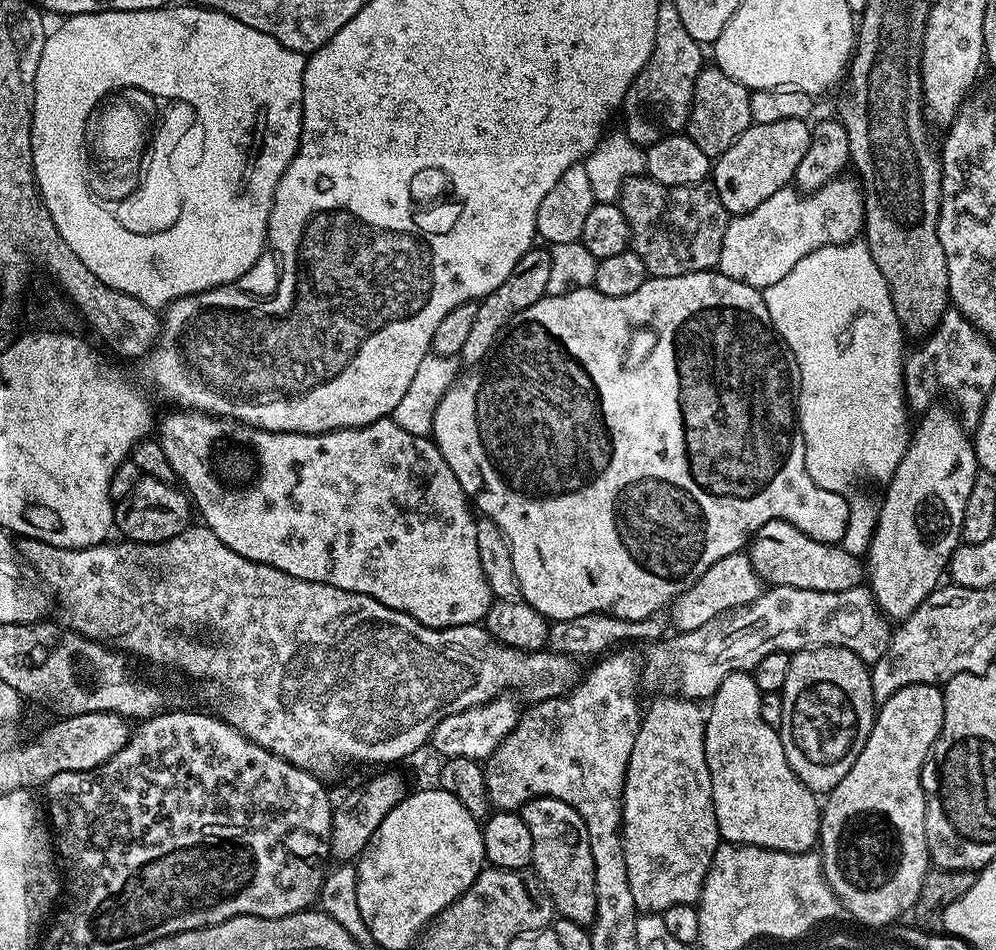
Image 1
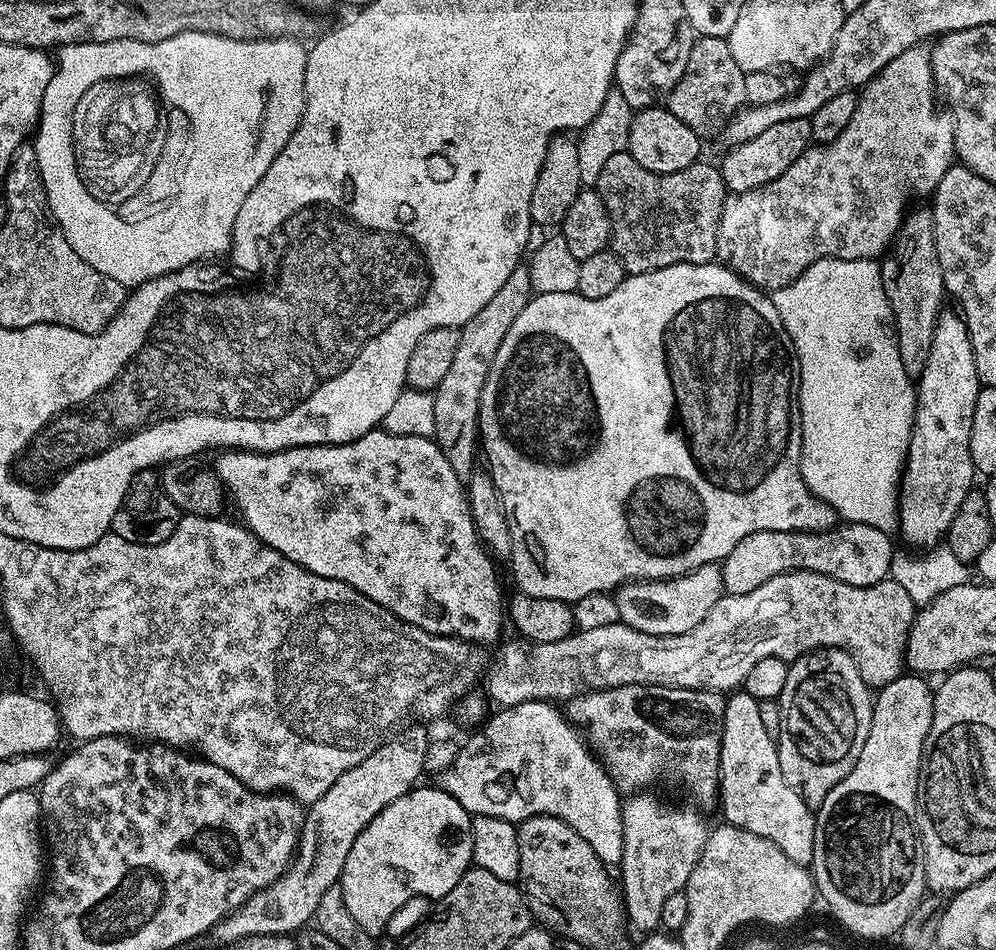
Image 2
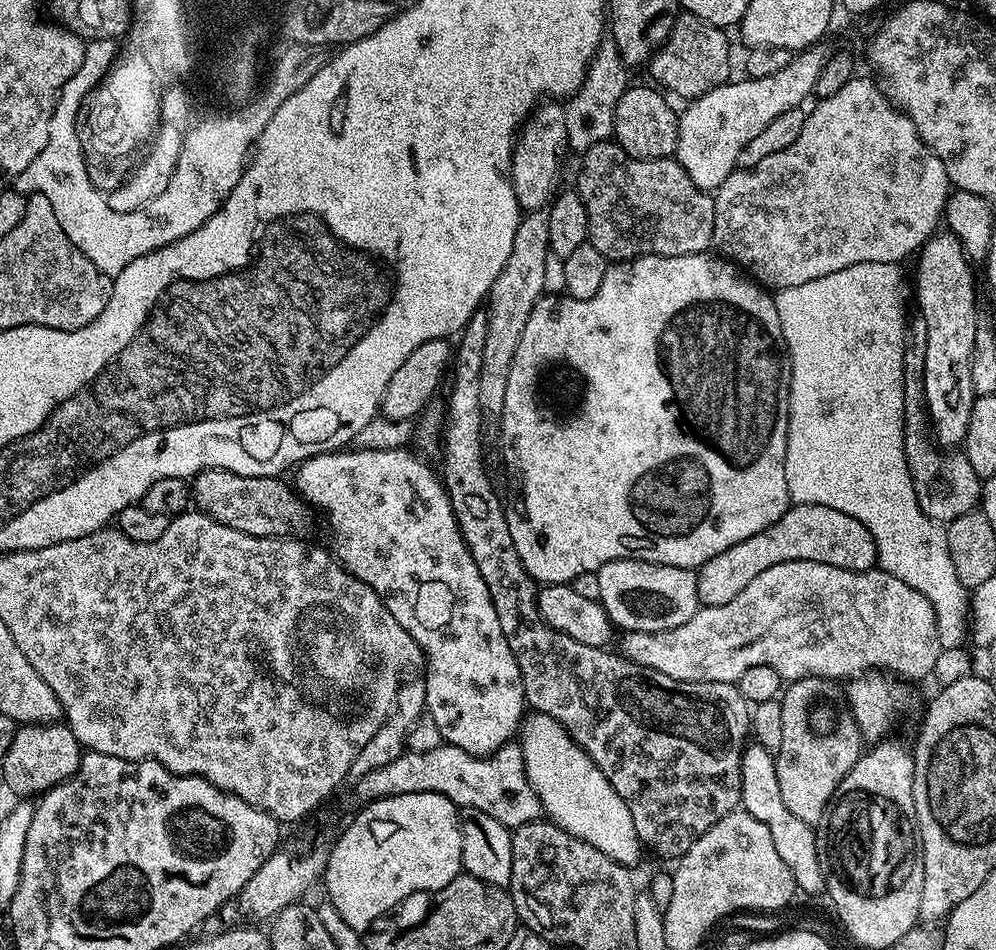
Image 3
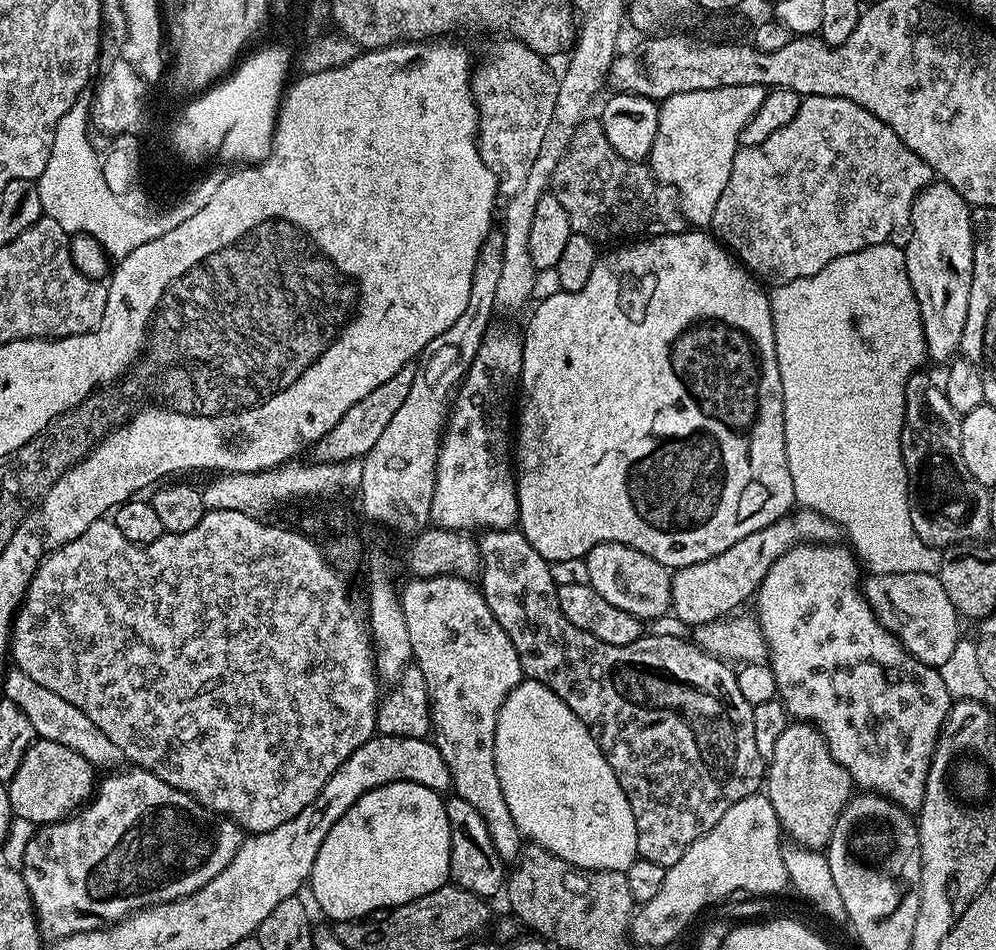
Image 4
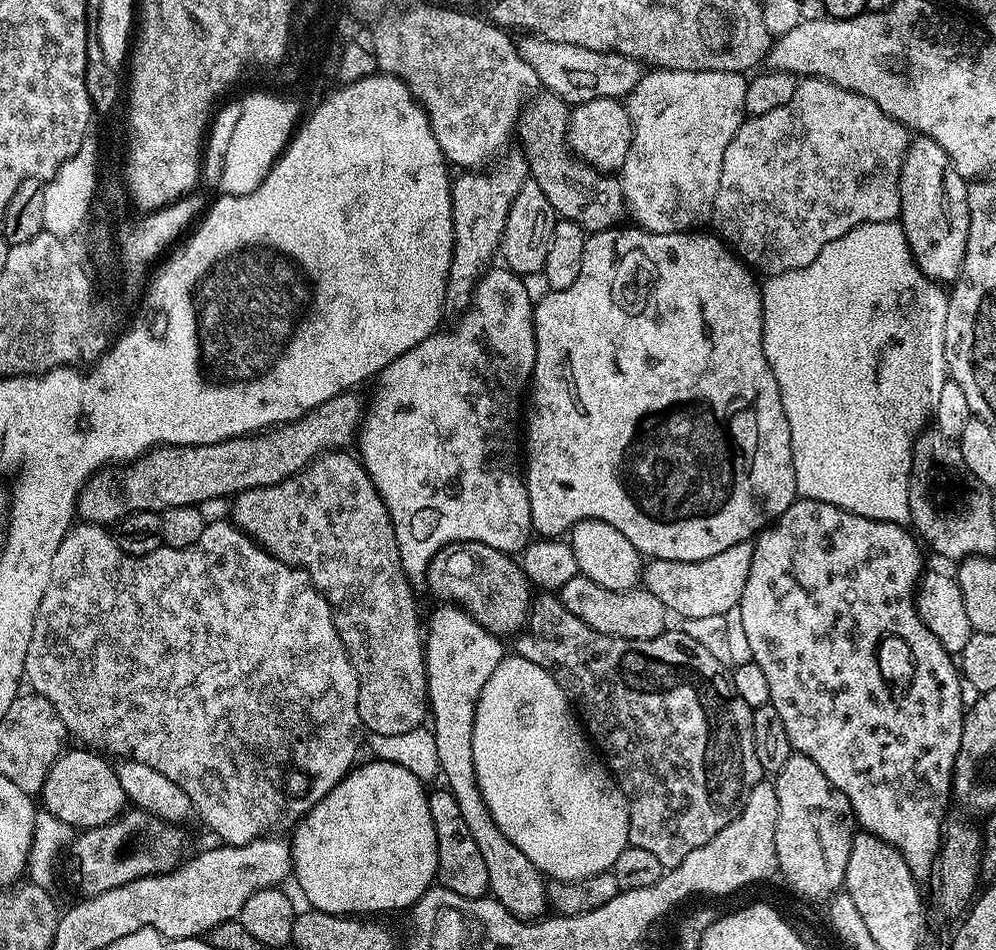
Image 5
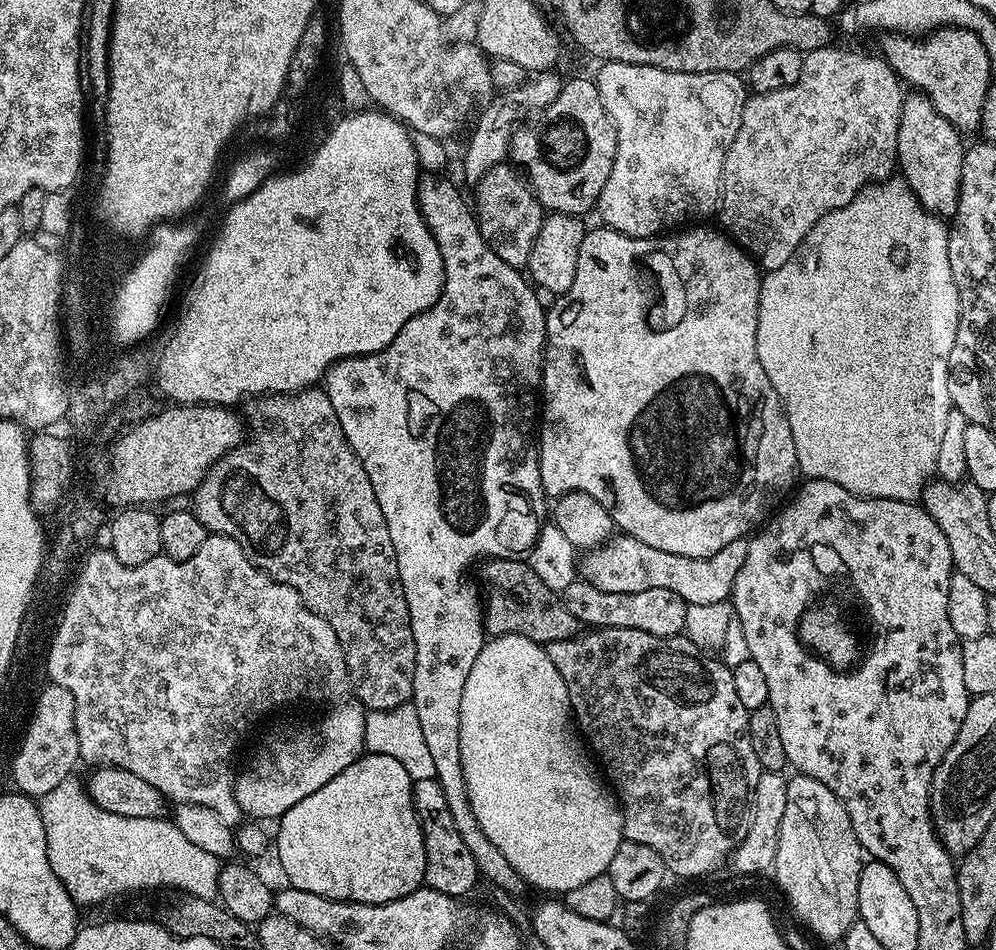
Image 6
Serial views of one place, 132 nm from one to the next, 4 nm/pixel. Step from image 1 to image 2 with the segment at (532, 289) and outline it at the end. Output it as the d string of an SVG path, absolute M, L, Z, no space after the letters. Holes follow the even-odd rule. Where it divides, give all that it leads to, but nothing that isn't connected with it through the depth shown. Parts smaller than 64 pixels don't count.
M521 262L507 276L506 283L496 291L494 298L490 298L490 302L486 302L486 306L482 306L482 310L478 310L478 314L470 318L470 322L462 325L458 350L454 353L450 370L446 370L442 382L438 382L434 390L434 422L436 423L434 439L442 454L446 454L446 462L450 462L450 466L454 466L454 470L462 478L472 475L474 471L472 463L478 460L480 395L490 366L494 362L494 354L498 354L498 346L502 346L502 338L506 338L510 326L514 326L514 318L518 318L518 314L526 310L533 295L531 270L527 263Z

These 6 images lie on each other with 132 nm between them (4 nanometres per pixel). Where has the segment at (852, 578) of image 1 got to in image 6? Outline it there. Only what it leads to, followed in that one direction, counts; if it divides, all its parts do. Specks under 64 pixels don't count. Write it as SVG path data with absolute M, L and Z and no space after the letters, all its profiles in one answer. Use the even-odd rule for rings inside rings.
M623 534L613 535L607 544L585 551L578 560L579 579L598 586L610 594L638 594L638 590L674 590L685 604L709 605L722 603L731 597L734 578L746 562L748 540L735 540L730 546L722 546L718 554L702 558L686 558L682 554L666 554L666 550L654 550L646 542Z

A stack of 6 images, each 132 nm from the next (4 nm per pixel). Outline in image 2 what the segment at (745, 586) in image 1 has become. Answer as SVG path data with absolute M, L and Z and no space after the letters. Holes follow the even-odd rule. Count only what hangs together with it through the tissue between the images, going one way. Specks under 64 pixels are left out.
M707 564L698 566L698 570L690 570L681 576L672 576L669 580L633 580L620 585L615 589L614 599L618 606L618 621L630 626L634 630L642 630L651 636L673 636L674 634L686 634L714 610L714 606L725 595L720 564Z

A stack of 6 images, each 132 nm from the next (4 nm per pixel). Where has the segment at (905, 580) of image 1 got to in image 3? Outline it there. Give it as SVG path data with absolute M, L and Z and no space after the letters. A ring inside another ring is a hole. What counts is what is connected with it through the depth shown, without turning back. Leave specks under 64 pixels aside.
M944 230L934 234L918 253L916 264L916 304L920 307L919 319L926 322L926 366L924 367L924 393L928 403L930 432L937 445L952 450L963 445L966 426L970 426L970 410L977 398L970 382L970 358L974 350L976 317L976 276L972 273L973 261L969 260L964 247L951 232Z

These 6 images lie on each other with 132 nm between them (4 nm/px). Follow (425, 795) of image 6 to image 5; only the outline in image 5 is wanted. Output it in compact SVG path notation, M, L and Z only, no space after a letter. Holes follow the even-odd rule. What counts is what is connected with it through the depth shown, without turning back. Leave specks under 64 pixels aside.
M447 790L428 792L430 818L434 818L434 834L438 838L438 870L439 883L446 890L454 890L454 894L462 894L462 898L482 900L489 895L488 883L490 874L486 874L486 862L478 851L478 842L474 842L474 834L466 826L466 818L462 818L462 810L458 810L458 802Z

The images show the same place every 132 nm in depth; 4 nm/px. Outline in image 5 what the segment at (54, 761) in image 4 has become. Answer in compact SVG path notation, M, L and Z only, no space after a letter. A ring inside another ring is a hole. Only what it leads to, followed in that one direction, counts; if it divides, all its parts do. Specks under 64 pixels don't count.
M84 746L76 747L80 748L69 747L56 759L54 766L50 766L50 774L46 774L46 782L38 794L39 803L42 805L43 811L54 814L54 818L66 822L74 830L101 828L107 824L112 824L129 807L126 790L122 790L122 782L118 782L115 767L111 763L108 765L103 760L105 757L99 751L89 750Z

